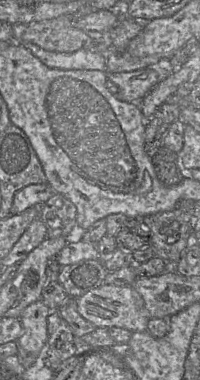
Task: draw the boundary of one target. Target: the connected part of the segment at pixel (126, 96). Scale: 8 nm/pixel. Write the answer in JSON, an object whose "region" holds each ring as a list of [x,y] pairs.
{"region":[[[164,65],[148,66],[130,72],[107,74],[109,81],[116,87],[115,96],[123,102],[138,103],[169,72]]]}

